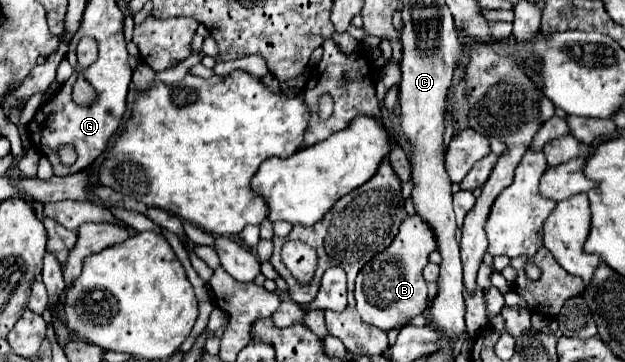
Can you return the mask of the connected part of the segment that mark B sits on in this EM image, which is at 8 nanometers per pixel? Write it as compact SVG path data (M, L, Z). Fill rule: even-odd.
M406 216L400 232L396 234L394 242L388 246L386 252L378 254L382 262L386 262L384 280L378 282L376 276L368 276L372 272L372 262L358 274L356 278L356 308L366 324L372 324L380 330L404 328L412 318L424 314L428 310L428 288L422 276L422 268L428 264L428 256L436 250L436 236L430 226L422 220L422 216ZM382 288L382 294L378 292Z

